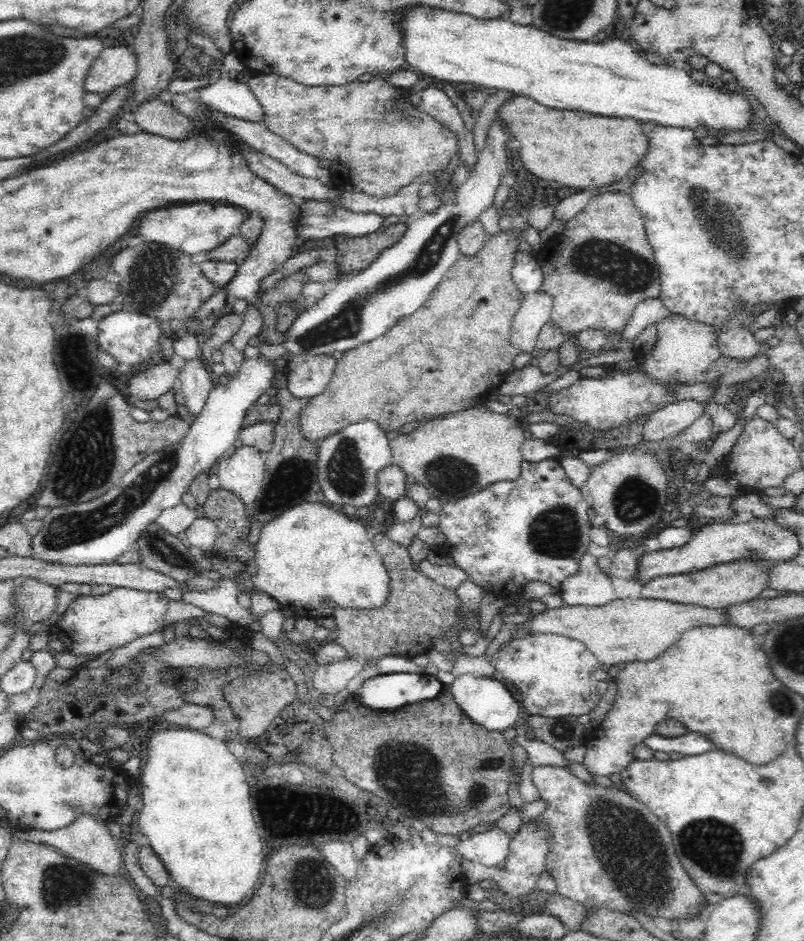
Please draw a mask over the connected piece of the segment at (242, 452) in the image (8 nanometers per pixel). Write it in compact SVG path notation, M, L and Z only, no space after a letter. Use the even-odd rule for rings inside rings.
M254 447L237 448L229 458L219 462L217 475L221 488L234 493L250 508L262 490L265 479L264 455Z

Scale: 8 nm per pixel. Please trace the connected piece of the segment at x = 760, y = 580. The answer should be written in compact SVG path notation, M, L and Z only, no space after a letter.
M734 562L734 564L724 564L722 566L712 566L706 570L700 570L696 573L676 574L669 576L660 576L646 583L642 583L641 596L643 600L660 600L672 603L696 604L700 606L724 607L733 605L734 603L744 603L757 598L766 587L767 576L765 576L765 568L770 566L764 564L753 564L752 562Z

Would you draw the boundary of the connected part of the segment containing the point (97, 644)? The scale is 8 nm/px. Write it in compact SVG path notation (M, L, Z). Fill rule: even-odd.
M114 587L102 596L81 596L70 604L58 624L68 635L68 652L76 655L100 654L152 634L164 625L170 599L164 593L144 593Z

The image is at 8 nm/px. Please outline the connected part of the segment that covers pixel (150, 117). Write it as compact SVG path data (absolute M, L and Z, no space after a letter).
M157 98L140 103L132 110L136 124L142 131L168 139L184 139L191 131L191 120L171 104Z

